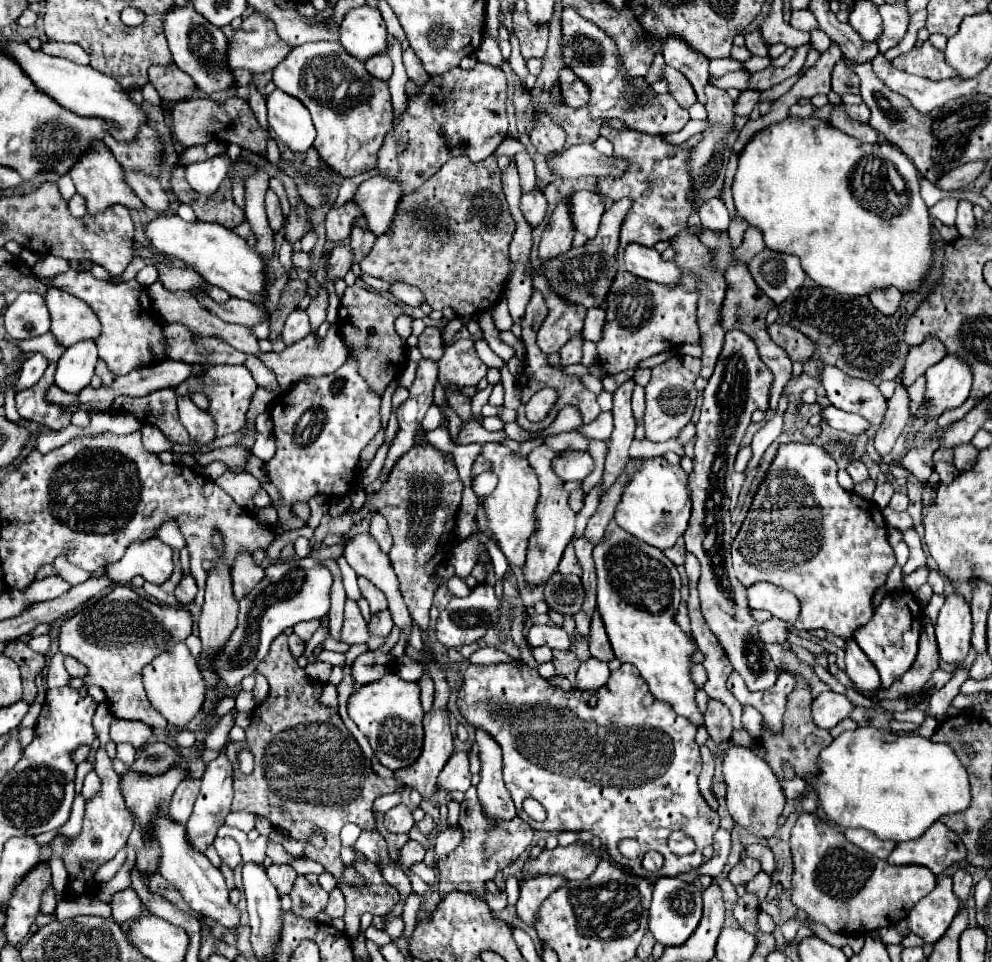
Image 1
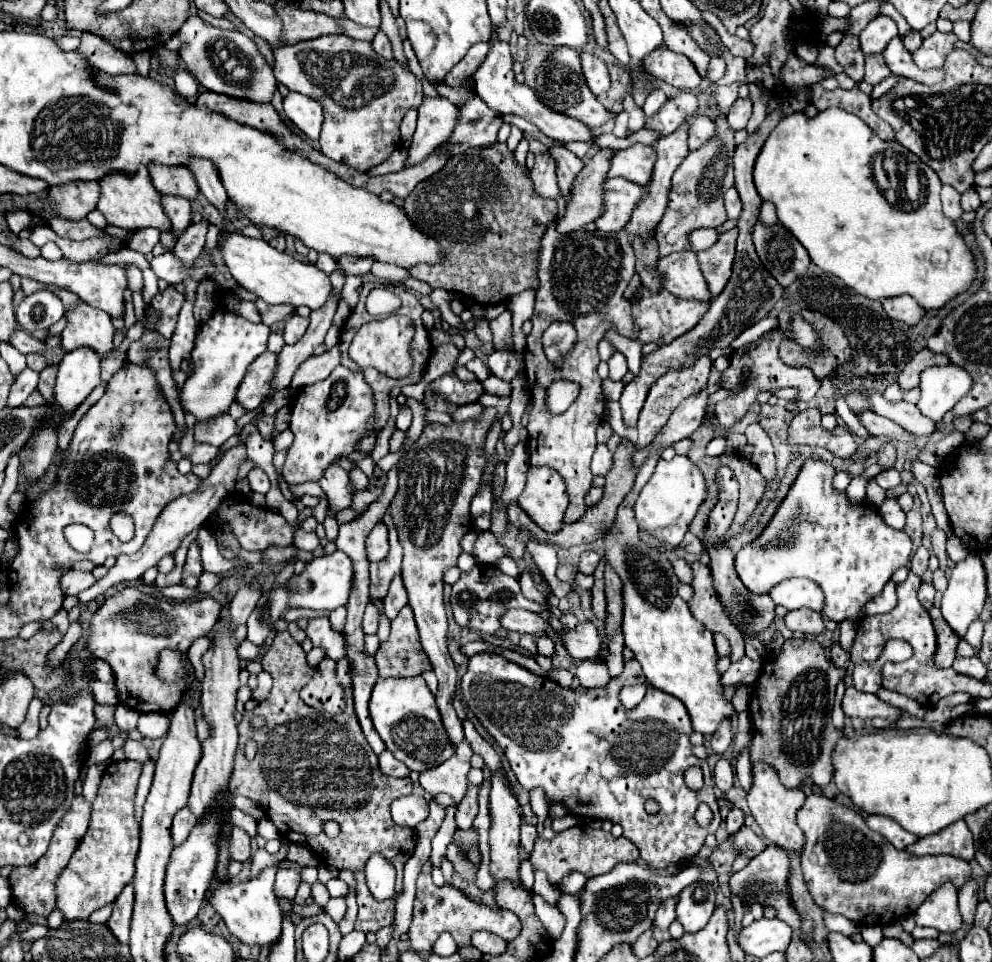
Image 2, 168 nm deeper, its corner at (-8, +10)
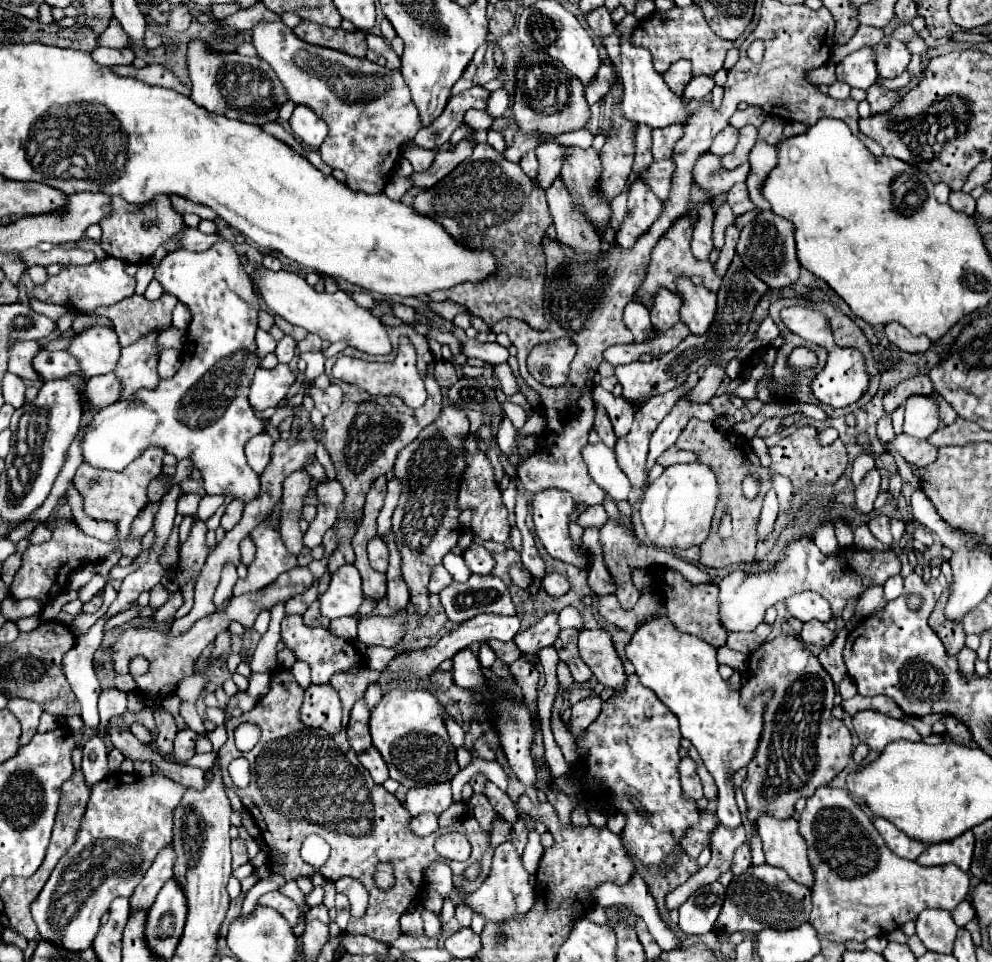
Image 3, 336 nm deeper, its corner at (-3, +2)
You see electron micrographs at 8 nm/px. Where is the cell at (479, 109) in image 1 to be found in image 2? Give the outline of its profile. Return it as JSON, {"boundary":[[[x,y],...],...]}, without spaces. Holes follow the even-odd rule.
{"boundary":[[[474,96],[466,102],[466,106],[460,108],[460,120],[446,146],[454,150],[454,154],[466,152],[468,148],[474,146],[480,148],[490,146],[496,142],[496,134],[500,126],[502,126],[502,116],[486,108],[486,104],[482,104],[482,100]]]}

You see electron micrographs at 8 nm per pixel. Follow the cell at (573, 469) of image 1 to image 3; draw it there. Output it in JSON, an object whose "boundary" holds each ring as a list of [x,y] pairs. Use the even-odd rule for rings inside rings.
{"boundary":[[[603,442],[591,446],[587,444],[583,448],[583,460],[589,468],[589,476],[597,486],[601,486],[611,498],[615,500],[627,500],[631,484],[625,472],[617,466],[613,448],[607,448]]]}

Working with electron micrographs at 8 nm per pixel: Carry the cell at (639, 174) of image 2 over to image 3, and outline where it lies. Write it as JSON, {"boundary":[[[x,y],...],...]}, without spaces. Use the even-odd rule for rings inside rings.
{"boundary":[[[657,160],[657,162],[651,162],[645,170],[641,170],[637,180],[645,180],[649,190],[657,198],[665,200],[669,196],[669,182],[671,182],[673,170],[675,170],[675,164],[671,160]]]}

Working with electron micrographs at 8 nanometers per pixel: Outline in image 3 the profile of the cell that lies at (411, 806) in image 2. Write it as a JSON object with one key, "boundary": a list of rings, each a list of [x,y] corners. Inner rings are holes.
{"boundary":[[[421,814],[421,816],[415,816],[409,820],[409,830],[415,834],[415,836],[427,836],[427,834],[433,834],[437,830],[437,814]]]}

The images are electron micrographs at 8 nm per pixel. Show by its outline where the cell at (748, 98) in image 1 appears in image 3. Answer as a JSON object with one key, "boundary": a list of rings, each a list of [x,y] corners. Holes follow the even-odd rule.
{"boundary":[[[727,126],[725,130],[721,130],[721,132],[715,136],[715,140],[713,140],[713,144],[711,144],[711,152],[717,154],[717,156],[729,154],[729,152],[735,148],[737,138],[739,138],[739,130],[733,128],[733,126]]]}

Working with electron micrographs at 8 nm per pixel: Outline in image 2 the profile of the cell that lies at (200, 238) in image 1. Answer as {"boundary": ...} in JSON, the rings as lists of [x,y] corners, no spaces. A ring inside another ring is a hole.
{"boundary":[[[228,232],[222,240],[222,254],[234,280],[268,304],[290,304],[294,308],[308,306],[310,310],[318,310],[332,294],[330,278],[322,270],[278,252],[264,240],[254,240],[240,232]]]}

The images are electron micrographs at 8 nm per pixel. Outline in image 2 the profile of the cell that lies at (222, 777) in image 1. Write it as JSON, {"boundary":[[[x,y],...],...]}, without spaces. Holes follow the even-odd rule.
{"boundary":[[[210,812],[200,824],[194,826],[190,832],[186,844],[182,848],[174,848],[168,870],[166,870],[166,882],[164,882],[164,898],[166,898],[166,908],[172,916],[172,922],[178,926],[186,926],[200,910],[204,902],[206,888],[210,886],[210,880],[214,878],[214,868],[218,860],[218,836],[222,830],[222,816],[220,812]]]}

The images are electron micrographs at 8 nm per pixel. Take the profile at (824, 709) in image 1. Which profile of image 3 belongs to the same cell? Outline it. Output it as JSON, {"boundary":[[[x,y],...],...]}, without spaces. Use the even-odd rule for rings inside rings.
{"boundary":[[[861,710],[853,716],[853,728],[859,736],[861,742],[865,742],[871,750],[875,750],[877,754],[883,752],[881,748],[885,748],[889,742],[905,738],[911,742],[919,742],[921,736],[919,732],[903,720],[897,720],[889,714],[877,712],[877,710]]]}

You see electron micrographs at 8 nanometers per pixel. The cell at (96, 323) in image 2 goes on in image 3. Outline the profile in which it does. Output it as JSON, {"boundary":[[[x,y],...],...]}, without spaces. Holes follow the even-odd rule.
{"boundary":[[[105,326],[85,328],[73,334],[67,350],[71,352],[71,356],[77,358],[85,378],[113,372],[121,354],[115,330]]]}

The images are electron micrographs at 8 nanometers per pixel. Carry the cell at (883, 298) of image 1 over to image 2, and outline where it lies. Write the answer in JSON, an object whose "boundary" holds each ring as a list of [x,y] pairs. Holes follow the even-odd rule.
{"boundary":[[[896,296],[896,298],[884,300],[882,304],[890,320],[900,320],[908,326],[914,326],[924,318],[924,310],[918,306],[918,302],[912,296]]]}

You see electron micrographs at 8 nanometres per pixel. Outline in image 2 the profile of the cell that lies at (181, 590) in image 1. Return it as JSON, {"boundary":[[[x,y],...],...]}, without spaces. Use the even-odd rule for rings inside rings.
{"boundary":[[[192,542],[188,548],[188,558],[182,572],[182,584],[188,588],[198,586],[198,578],[202,574],[202,560],[200,560],[200,546],[198,542]]]}

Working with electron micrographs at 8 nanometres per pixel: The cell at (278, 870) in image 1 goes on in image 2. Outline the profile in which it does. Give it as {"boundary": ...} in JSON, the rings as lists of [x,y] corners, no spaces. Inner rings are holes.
{"boundary":[[[280,868],[278,874],[276,874],[274,892],[276,892],[278,898],[282,896],[284,900],[294,902],[294,896],[296,896],[298,884],[300,884],[300,876],[298,876],[296,870],[292,870],[292,868]]]}

